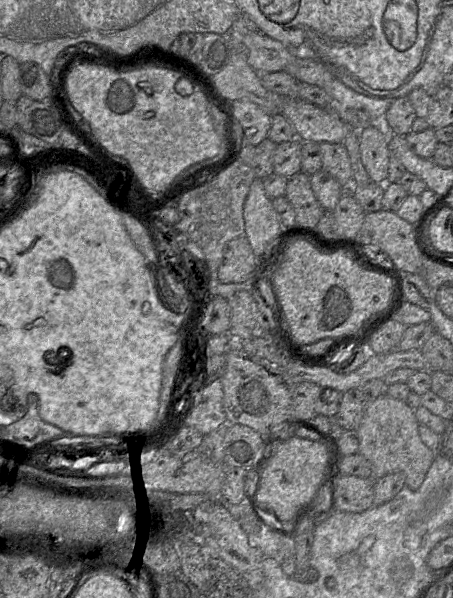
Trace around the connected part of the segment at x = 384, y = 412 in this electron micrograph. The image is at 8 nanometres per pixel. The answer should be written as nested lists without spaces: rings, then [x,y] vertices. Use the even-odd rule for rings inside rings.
[[[382,395],[367,403],[363,418],[357,429],[359,438],[358,453],[363,455],[372,466],[372,479],[393,473],[403,473],[405,485],[416,491],[423,483],[426,474],[436,457],[436,451],[422,442],[414,411],[405,401]]]

